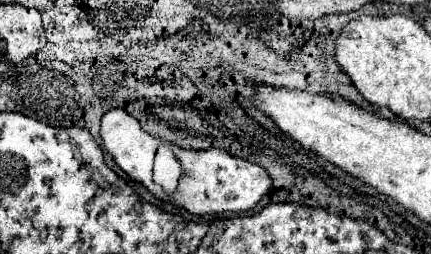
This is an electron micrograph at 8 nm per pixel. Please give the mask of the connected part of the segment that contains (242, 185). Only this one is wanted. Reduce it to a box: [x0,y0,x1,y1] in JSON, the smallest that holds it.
[158,145,272,213]

